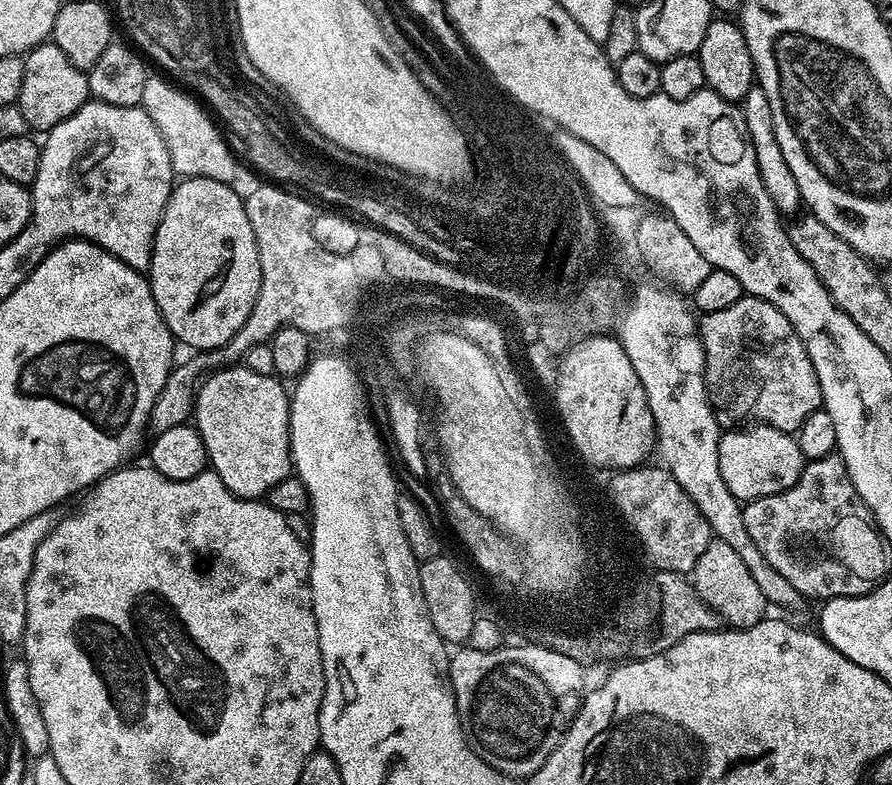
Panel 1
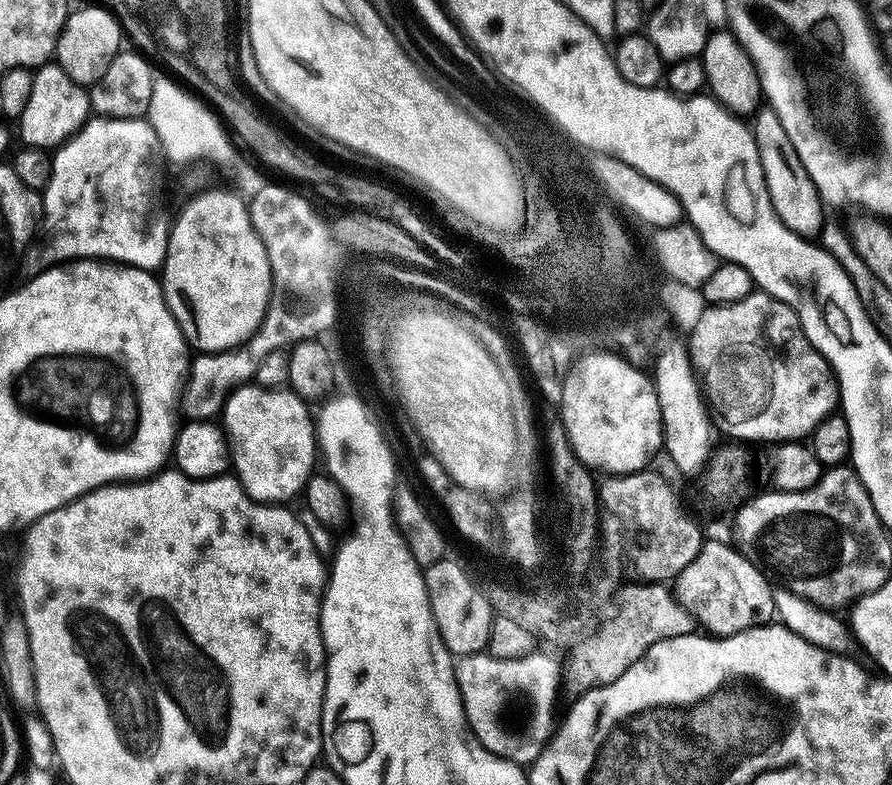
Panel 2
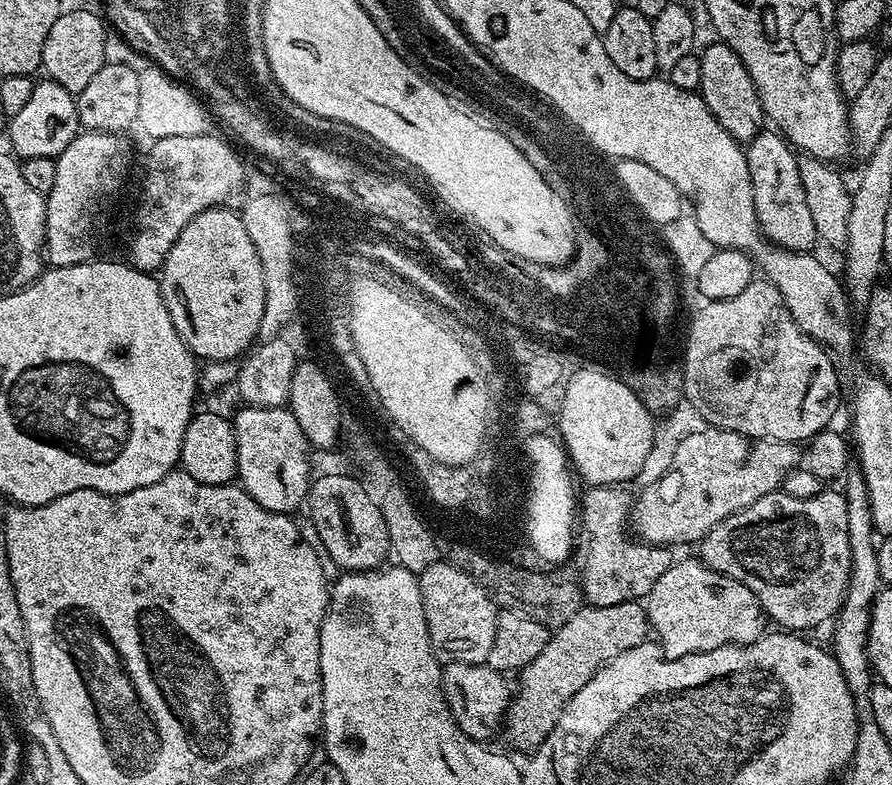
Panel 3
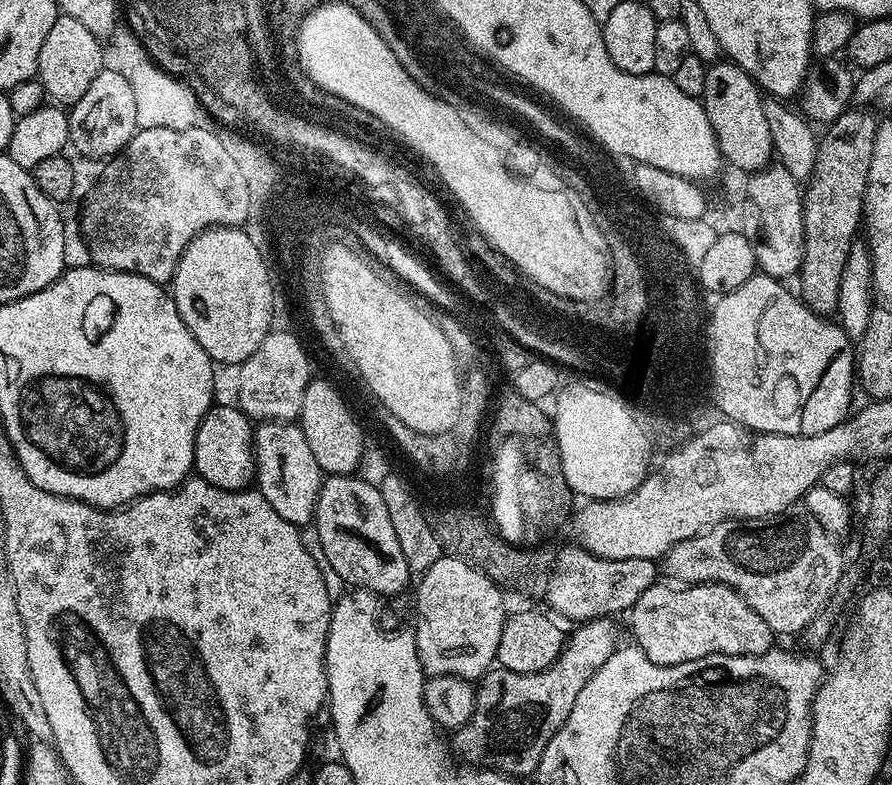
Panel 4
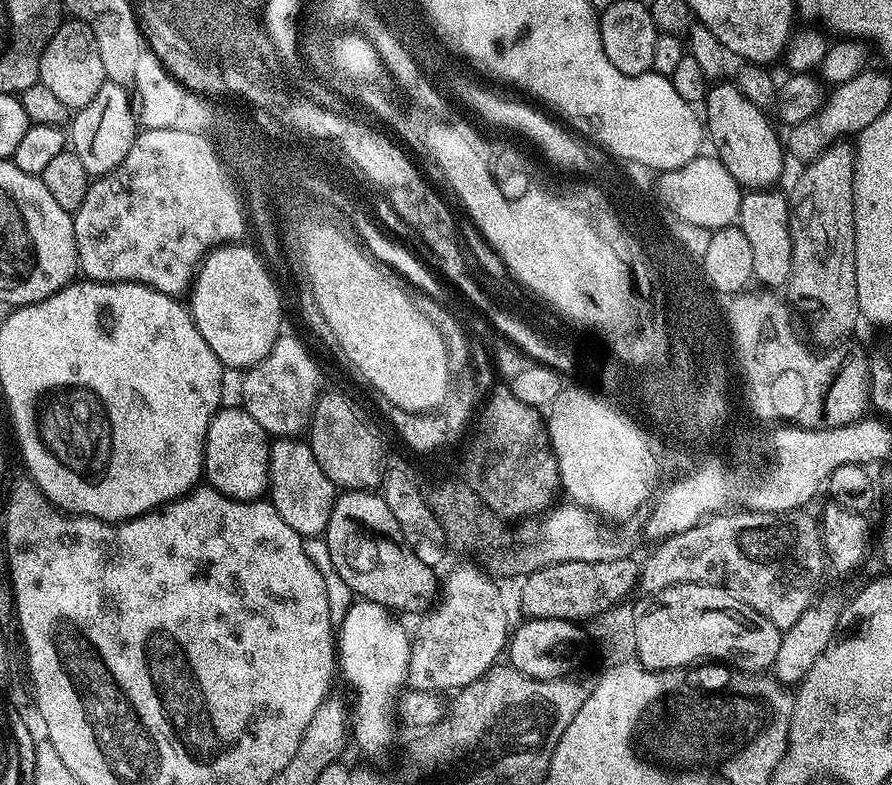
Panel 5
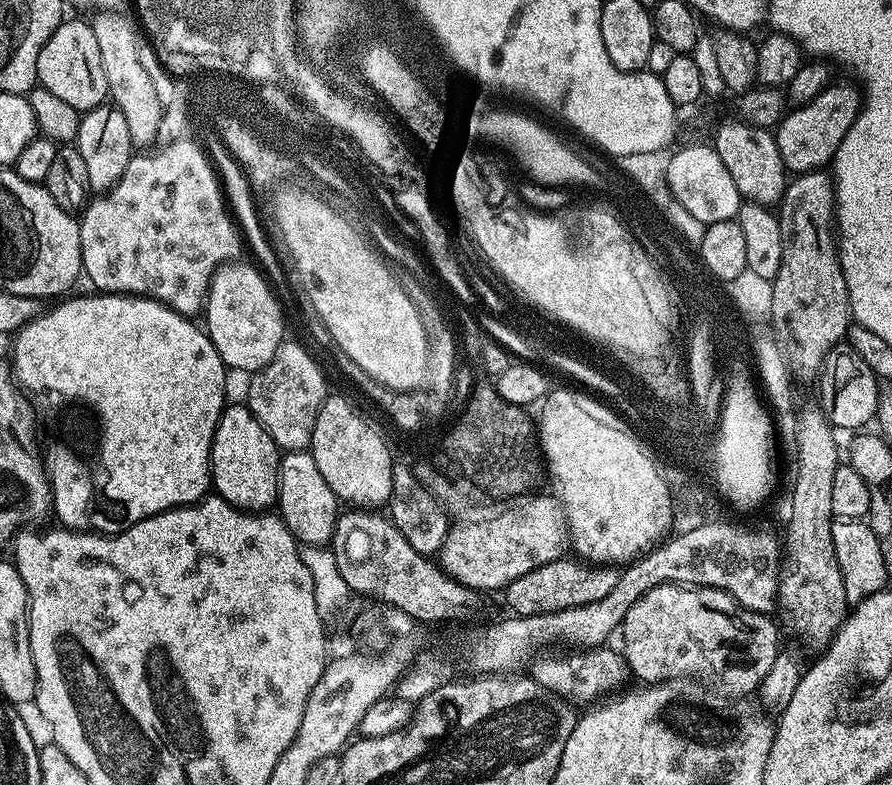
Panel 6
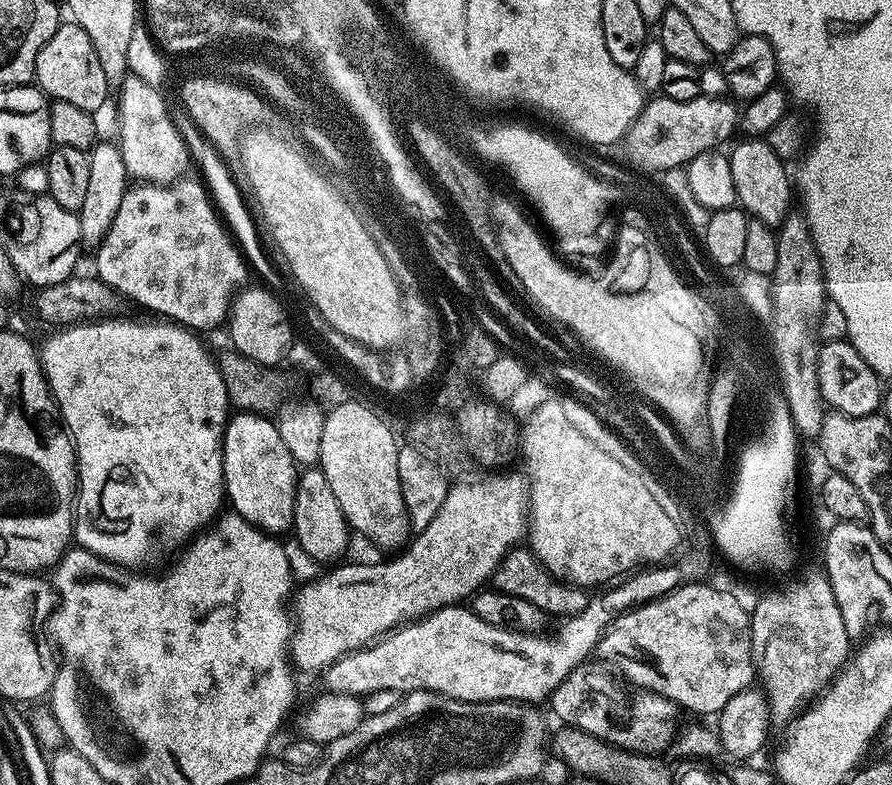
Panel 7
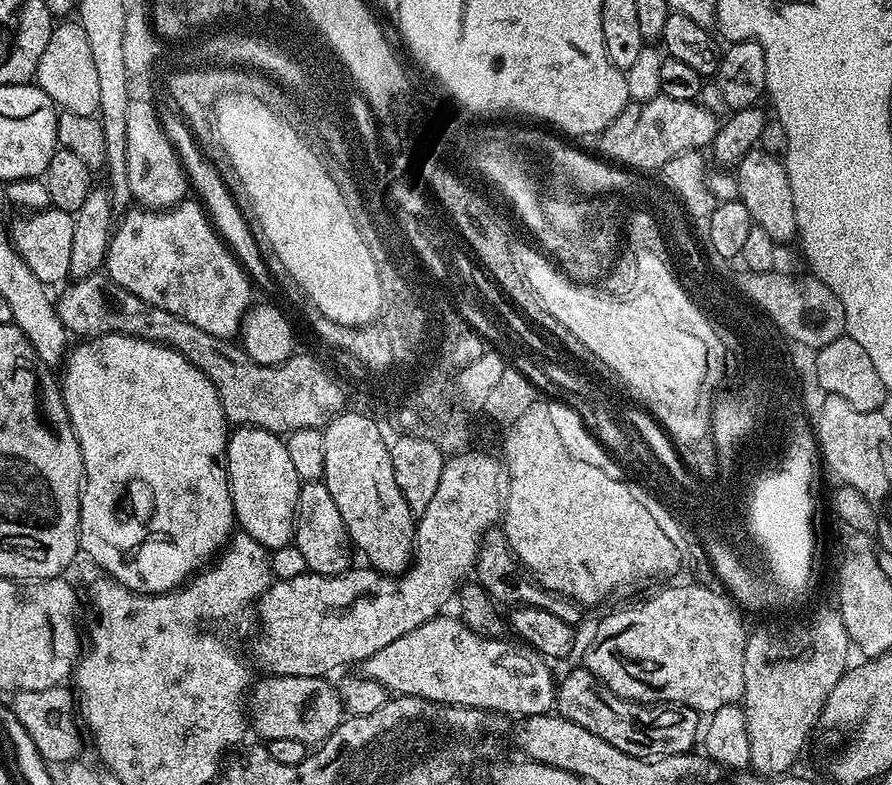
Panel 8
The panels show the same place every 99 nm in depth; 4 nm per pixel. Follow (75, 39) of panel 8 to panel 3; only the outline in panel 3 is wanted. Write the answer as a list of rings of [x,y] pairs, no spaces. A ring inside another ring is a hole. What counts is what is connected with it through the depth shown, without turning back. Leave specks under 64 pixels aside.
[[[76,8],[73,12],[61,11],[54,26],[50,26],[50,34],[46,34],[46,42],[42,46],[40,63],[47,79],[58,82],[58,86],[73,94],[86,90],[90,78],[94,78],[94,74],[98,74],[105,63],[103,47],[109,33],[104,30],[105,21],[101,17],[100,20],[84,8]]]

